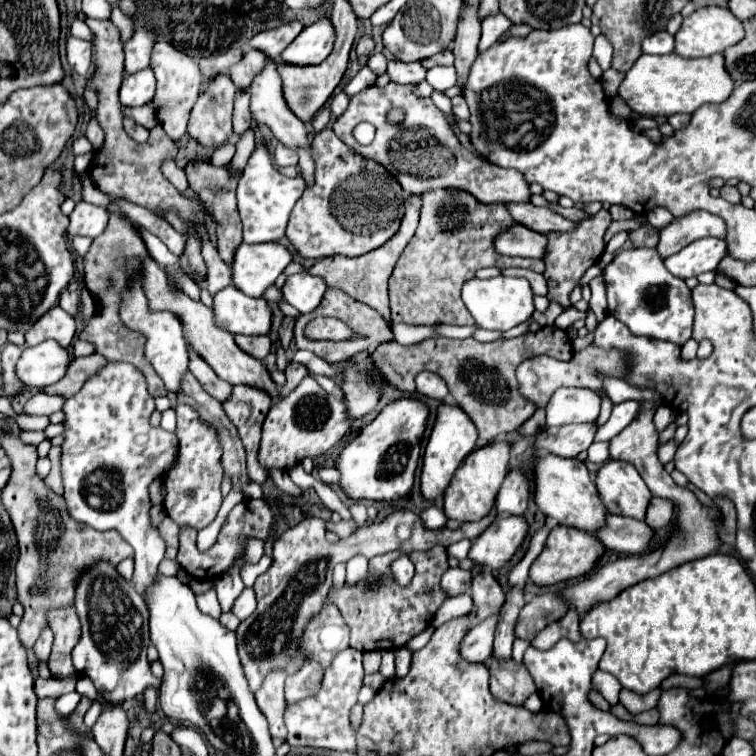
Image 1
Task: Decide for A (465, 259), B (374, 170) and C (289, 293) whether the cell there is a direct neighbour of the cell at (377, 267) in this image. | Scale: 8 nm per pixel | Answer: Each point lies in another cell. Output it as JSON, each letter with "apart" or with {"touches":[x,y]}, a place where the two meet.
{"A":{"touches":[395,265]},"B":{"touches":[376,248]},"C":{"touches":[318,275]}}

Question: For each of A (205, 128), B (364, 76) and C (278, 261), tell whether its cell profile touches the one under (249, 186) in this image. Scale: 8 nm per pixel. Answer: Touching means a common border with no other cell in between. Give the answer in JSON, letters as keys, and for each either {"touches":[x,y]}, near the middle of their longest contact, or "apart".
{"A":"apart","B":"apart","C":{"touches":[259,242]}}

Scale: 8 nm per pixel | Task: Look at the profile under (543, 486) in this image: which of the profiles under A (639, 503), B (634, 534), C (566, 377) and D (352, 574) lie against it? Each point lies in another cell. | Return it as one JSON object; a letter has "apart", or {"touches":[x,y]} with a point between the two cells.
{"A":{"touches":[598,495]},"B":{"touches":[603,524]},"C":"apart","D":"apart"}

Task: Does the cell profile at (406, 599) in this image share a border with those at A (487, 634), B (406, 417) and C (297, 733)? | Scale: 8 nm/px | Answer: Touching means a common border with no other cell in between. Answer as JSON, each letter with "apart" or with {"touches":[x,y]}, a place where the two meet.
{"A":"apart","B":"apart","C":{"touches":[355,649]}}

